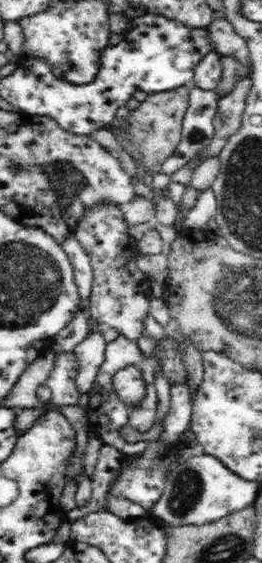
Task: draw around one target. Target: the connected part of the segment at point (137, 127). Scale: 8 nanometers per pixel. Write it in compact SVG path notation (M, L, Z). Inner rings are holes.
M191 84L172 89L166 92L159 92L148 95L147 98L141 102L141 105L133 111L129 112L129 139L132 144L126 141L124 133L118 129L120 126L117 121L109 126L109 129L116 135L120 144L135 157L142 152L142 162L146 166L148 172L161 172L160 166L163 165L164 158L168 154L174 152L174 148L180 142L180 134L182 134L183 118L189 107L189 92Z

